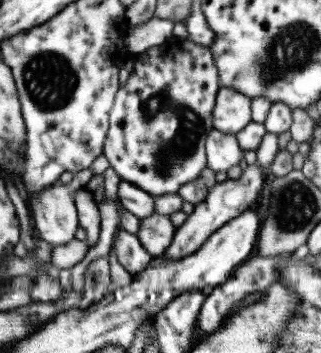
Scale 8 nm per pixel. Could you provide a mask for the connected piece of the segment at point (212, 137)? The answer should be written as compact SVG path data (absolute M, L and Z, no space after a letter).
M212 129L205 136L206 168L212 173L224 172L239 166L243 150L238 146L235 135L224 134Z

